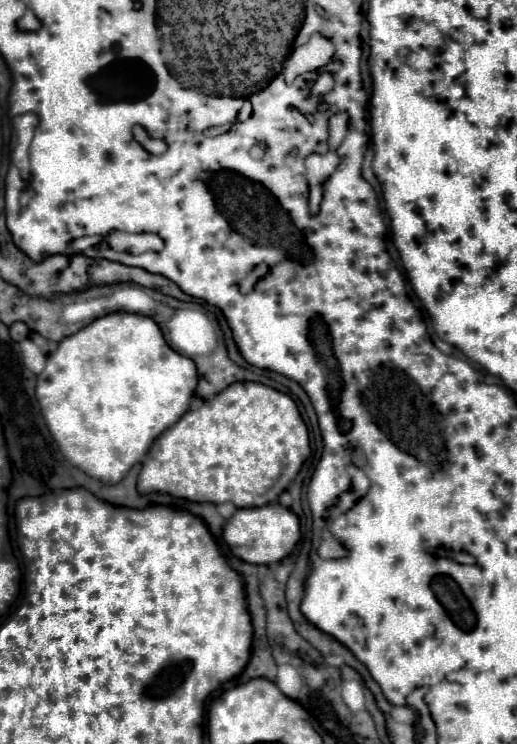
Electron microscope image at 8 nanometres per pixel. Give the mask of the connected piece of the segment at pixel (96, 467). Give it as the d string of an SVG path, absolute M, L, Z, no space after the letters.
M111 313L95 319L79 333L65 337L57 351L47 357L47 365L37 377L37 402L65 459L89 477L115 485L145 457L157 435L179 421L179 417L189 409L191 397L197 389L197 379L195 363L167 345L163 331L153 317Z

